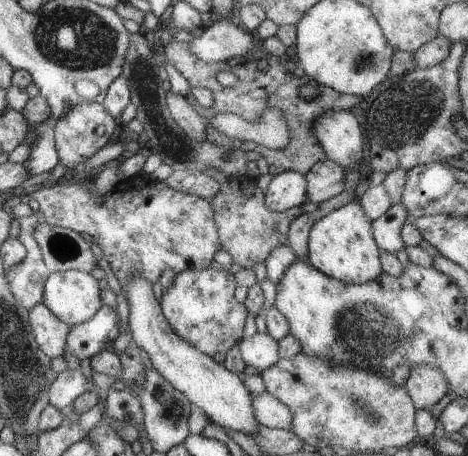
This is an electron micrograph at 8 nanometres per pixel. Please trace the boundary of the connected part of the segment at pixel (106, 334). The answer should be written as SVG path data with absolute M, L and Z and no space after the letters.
M102 305L90 320L70 327L65 354L76 356L80 360L92 358L98 351L114 343L114 337L118 336L120 330L118 321L116 310L108 305Z

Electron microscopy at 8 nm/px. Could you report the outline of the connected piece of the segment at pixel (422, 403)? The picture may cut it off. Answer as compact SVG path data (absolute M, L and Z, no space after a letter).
M429 364L412 366L404 387L417 409L429 411L450 392L446 375Z

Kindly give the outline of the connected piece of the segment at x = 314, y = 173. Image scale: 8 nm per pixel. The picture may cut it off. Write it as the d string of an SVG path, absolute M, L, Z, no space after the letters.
M328 158L314 164L305 174L308 200L318 204L336 196L345 187L344 175L343 166Z

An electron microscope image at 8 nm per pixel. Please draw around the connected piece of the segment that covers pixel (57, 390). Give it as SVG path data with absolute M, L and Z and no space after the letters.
M66 369L49 385L49 404L61 411L66 411L78 395L86 392L86 378L81 369Z

